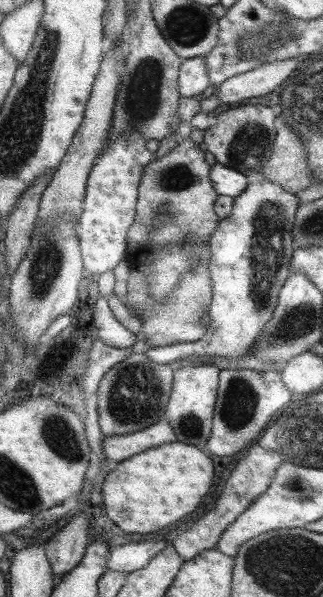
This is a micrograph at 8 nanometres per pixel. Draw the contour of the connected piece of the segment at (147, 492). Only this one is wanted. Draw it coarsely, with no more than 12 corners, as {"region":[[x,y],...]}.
{"region":[[173,441],[118,462],[107,518],[147,534],[189,514],[213,480]]}

